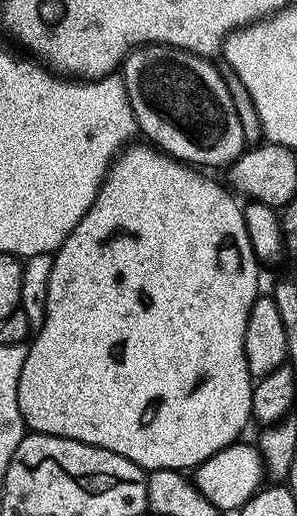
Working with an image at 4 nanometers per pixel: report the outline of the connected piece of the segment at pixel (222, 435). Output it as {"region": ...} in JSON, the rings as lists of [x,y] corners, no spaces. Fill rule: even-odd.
{"region":[[[131,144],[126,147],[111,163],[111,169],[107,172],[107,178],[103,181],[103,186],[99,189],[99,195],[95,198],[93,204],[89,208],[89,212],[85,212],[85,216],[77,224],[77,228],[73,228],[73,232],[63,241],[54,251],[54,262],[52,264],[52,272],[47,282],[47,300],[46,314],[43,324],[34,335],[33,341],[30,343],[27,355],[25,356],[25,364],[21,368],[21,376],[19,377],[19,387],[17,388],[17,396],[19,397],[19,412],[23,415],[23,421],[28,431],[37,434],[52,434],[53,436],[61,436],[62,438],[72,438],[78,442],[84,442],[90,446],[100,446],[106,450],[113,451],[114,454],[125,456],[129,460],[133,460],[142,466],[144,471],[167,469],[176,471],[186,471],[188,468],[199,466],[207,458],[213,456],[215,451],[222,449],[224,446],[230,446],[234,443],[239,433],[243,430],[247,418],[252,417],[251,413],[251,392],[253,389],[253,375],[251,369],[247,366],[247,357],[245,356],[245,348],[243,347],[243,337],[245,336],[245,324],[249,320],[249,312],[251,306],[255,302],[259,290],[259,270],[260,263],[255,261],[255,253],[249,244],[249,232],[245,230],[245,216],[243,215],[243,206],[235,203],[236,195],[232,193],[226,185],[218,186],[211,178],[206,178],[206,173],[200,172],[196,167],[186,163],[178,162],[177,159],[171,157],[170,154],[163,153],[162,150],[150,145],[135,146]]]}

